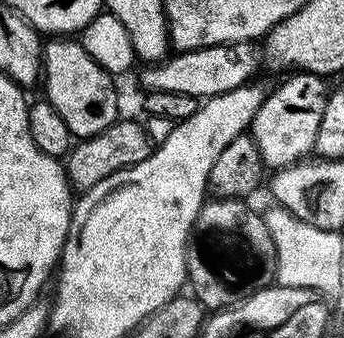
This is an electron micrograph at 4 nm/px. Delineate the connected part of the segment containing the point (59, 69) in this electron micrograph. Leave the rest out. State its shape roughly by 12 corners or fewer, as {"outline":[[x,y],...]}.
{"outline":[[82,40],[43,45],[42,96],[72,138],[120,120],[119,93]]}

